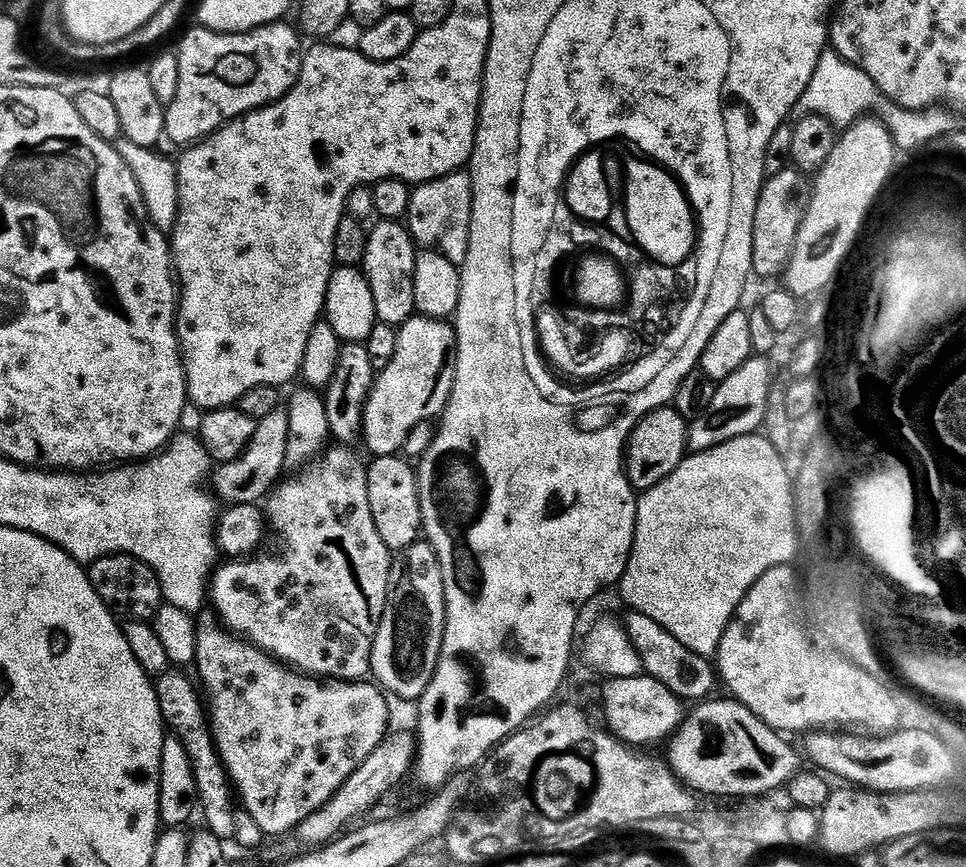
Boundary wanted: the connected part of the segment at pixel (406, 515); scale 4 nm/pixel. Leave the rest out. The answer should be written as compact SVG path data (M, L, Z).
M403 455L378 456L367 465L368 490L370 496L370 514L374 516L374 526L378 528L378 535L382 542L386 542L389 552L395 554L403 548L409 548L411 544L417 543L422 536L422 525L420 523L420 486L416 479L416 468L408 465L403 460Z

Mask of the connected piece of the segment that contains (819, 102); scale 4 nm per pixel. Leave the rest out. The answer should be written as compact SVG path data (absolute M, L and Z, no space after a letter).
M825 50L818 58L818 66L814 70L814 78L810 78L810 86L802 94L798 108L801 113L818 116L827 120L837 129L843 130L863 120L878 101L876 83L858 66L846 62L834 50Z

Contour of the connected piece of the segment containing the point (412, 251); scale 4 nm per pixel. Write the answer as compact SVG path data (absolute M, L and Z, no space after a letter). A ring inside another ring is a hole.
M380 220L372 228L364 244L362 271L370 282L370 294L374 294L374 310L381 325L399 326L412 319L416 312L414 302L414 270L418 245L411 232L399 220Z

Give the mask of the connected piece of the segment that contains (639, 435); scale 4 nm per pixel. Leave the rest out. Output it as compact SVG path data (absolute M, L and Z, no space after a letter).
M675 406L659 408L637 419L628 434L628 446L624 453L624 466L628 480L637 493L649 492L658 482L662 482L680 465L688 446L689 421Z

